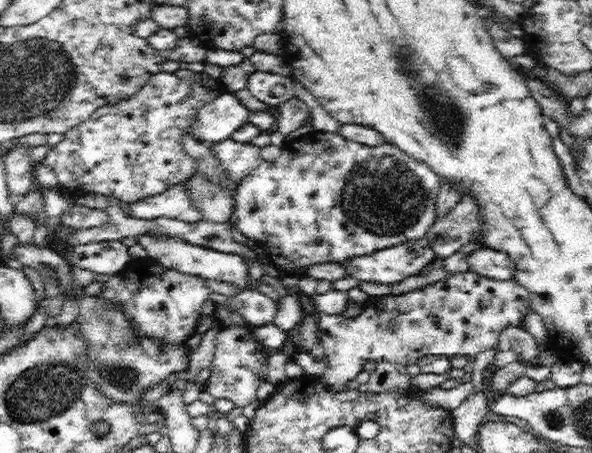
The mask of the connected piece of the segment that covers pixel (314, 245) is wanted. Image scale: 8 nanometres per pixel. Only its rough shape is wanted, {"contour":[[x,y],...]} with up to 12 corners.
{"contour":[[315,129],[263,161],[232,222],[280,274],[433,225],[440,179]]}

